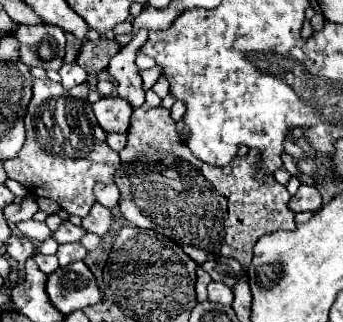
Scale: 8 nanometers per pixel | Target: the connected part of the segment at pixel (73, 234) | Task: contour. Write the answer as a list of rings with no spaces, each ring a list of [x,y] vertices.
[[[63,221],[61,227],[57,231],[53,231],[53,239],[57,243],[73,243],[73,241],[79,241],[83,235],[85,235],[85,229],[83,227],[75,227],[69,221]]]

